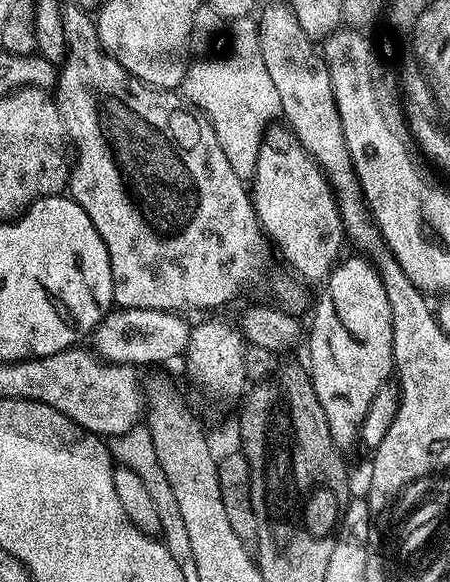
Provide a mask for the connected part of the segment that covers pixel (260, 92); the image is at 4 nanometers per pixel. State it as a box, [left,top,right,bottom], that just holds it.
[181,16,280,179]

